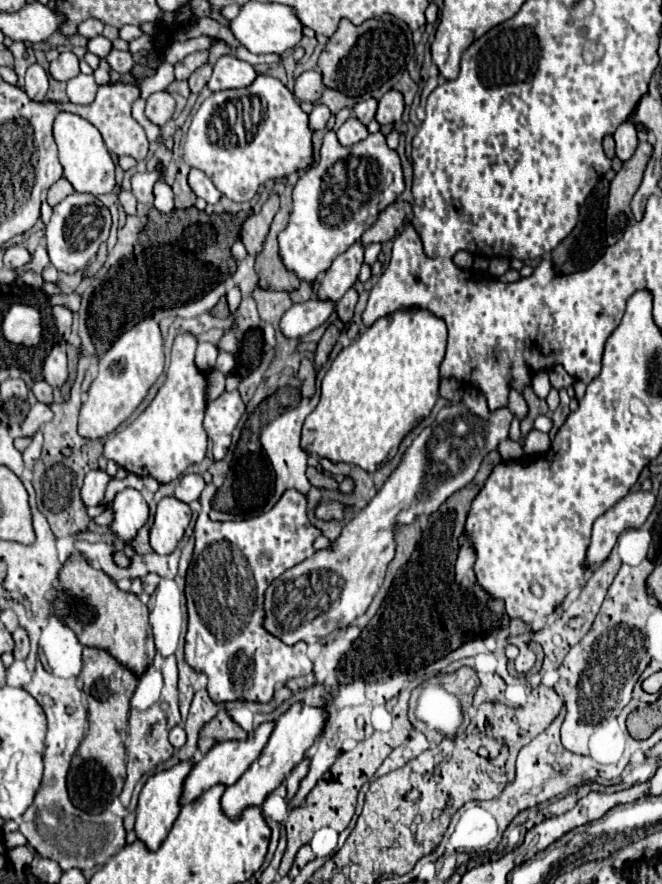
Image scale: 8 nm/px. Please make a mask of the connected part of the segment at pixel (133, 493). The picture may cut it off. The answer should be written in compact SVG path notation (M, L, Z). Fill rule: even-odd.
M126 488L116 494L114 504L112 504L112 512L114 512L114 518L112 518L110 530L116 536L112 558L118 568L128 568L130 556L134 554L130 542L136 538L138 530L148 522L150 510L138 490ZM126 550L130 550L130 552L126 552Z

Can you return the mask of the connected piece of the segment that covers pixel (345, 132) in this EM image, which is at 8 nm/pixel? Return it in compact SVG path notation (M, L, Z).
M348 118L348 120L338 128L338 132L336 132L336 136L338 136L338 140L340 140L342 146L352 146L352 144L364 140L368 134L370 134L368 128L366 128L360 120L356 120L356 118Z

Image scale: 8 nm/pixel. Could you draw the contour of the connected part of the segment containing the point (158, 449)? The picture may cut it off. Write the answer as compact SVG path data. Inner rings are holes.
M176 336L166 382L158 390L156 398L130 426L106 440L104 456L120 464L126 472L134 472L140 478L152 476L160 484L168 484L188 466L204 460L208 444L208 436L202 426L206 410L206 372L200 372L194 364L196 346L194 336Z

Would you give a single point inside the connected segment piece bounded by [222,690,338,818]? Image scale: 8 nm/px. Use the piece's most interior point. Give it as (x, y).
(296, 730)

